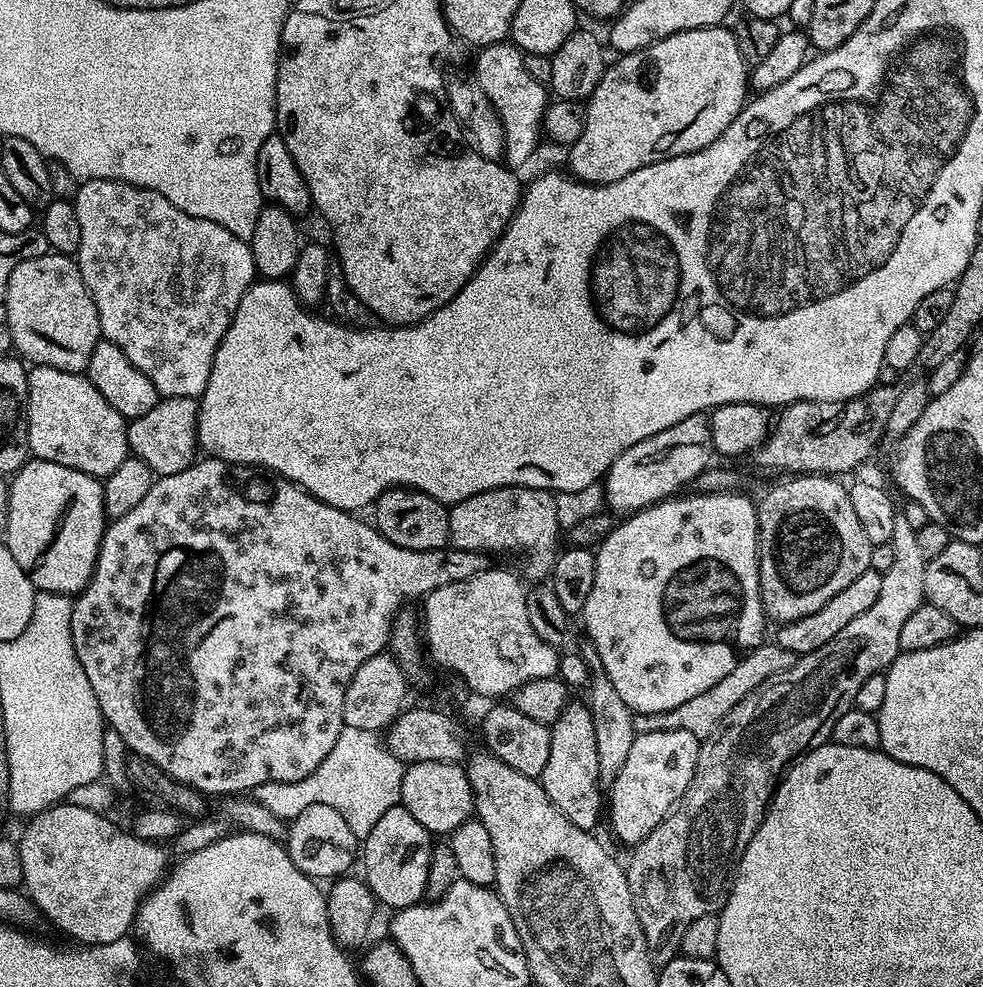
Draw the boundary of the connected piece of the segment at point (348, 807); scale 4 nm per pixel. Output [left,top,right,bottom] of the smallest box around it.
[251,725,404,840]

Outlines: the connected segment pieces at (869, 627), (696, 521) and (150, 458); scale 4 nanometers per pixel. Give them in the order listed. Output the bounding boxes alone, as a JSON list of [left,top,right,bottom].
[[626,514,928,966],[582,492,766,713],[128,396,200,477]]

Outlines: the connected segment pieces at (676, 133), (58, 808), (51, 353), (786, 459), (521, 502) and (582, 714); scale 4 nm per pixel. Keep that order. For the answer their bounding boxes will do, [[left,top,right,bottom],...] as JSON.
[[567,26,750,184],[18,802,170,946],[2,250,102,373],[754,383,901,478],[448,486,562,582],[538,703,602,830]]

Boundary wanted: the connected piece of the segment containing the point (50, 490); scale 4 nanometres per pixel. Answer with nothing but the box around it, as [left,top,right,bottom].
[6,458,105,597]

